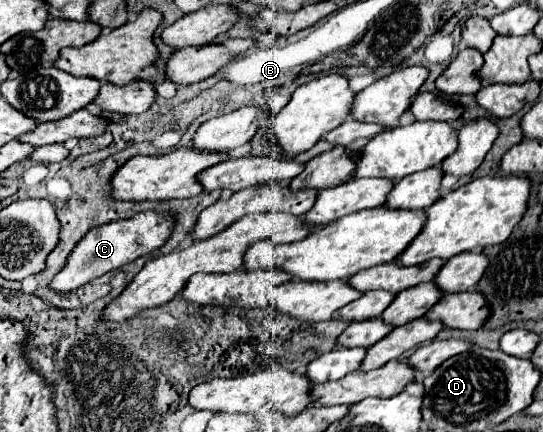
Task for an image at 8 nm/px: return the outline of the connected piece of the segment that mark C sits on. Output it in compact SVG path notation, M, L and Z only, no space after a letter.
M140 212L132 218L126 218L126 220L116 220L116 222L110 222L110 224L104 224L104 226L98 226L94 230L90 230L78 244L76 248L72 250L70 258L68 258L68 264L62 272L56 274L56 278L50 282L50 286L58 292L70 292L70 290L76 290L84 284L88 284L90 280L110 272L110 270L116 270L156 248L160 248L166 238L170 236L172 232L172 216L168 214L156 214L156 212Z

